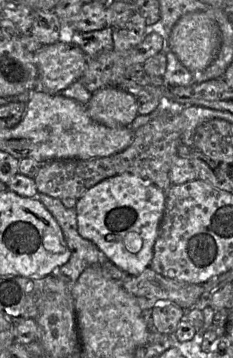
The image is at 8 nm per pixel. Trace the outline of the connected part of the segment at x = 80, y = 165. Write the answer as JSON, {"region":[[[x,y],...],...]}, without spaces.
{"region":[[[161,106],[147,123],[134,131],[131,144],[121,152],[89,160],[43,162],[34,178],[38,192],[59,199],[79,199],[89,188],[100,181],[125,172],[148,179],[160,189],[167,191],[172,185],[169,170],[174,158],[178,156],[177,150],[183,130],[184,116],[180,111]]]}

